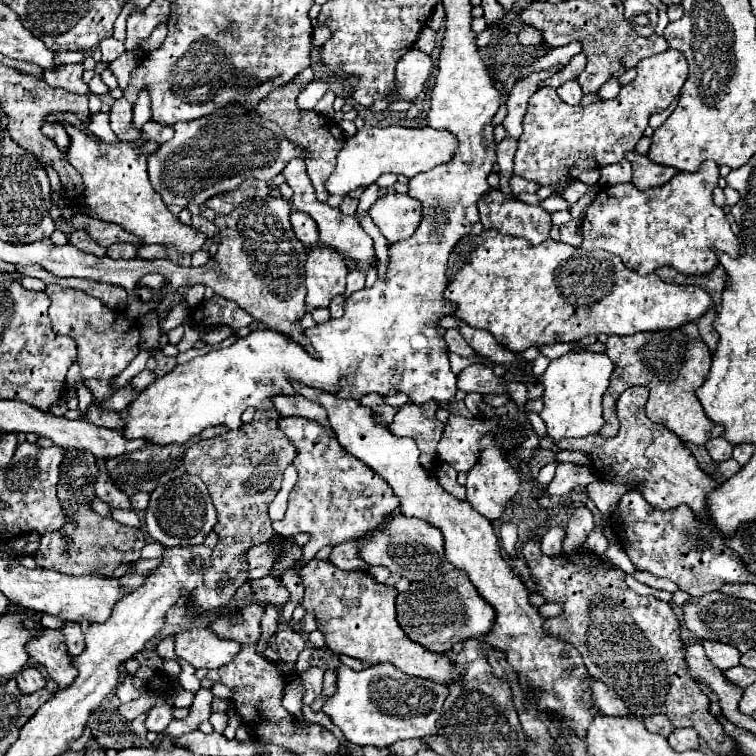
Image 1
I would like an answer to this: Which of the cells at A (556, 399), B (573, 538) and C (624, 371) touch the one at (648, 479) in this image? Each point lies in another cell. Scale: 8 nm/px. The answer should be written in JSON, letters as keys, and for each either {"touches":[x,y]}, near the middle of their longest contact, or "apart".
{"A":{"touches":[577,437]},"B":"apart","C":{"touches":[645,414]}}

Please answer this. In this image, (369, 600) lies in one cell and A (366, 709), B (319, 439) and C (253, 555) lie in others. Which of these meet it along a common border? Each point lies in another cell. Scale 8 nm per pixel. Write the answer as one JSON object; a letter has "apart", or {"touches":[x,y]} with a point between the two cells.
{"A":{"touches":[407,673]},"B":{"touches":[283,536]},"C":{"touches":[278,554]}}

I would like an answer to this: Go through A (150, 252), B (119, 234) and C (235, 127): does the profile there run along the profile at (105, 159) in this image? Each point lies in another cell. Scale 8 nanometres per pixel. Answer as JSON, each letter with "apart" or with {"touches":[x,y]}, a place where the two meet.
{"A":{"touches":[155,243]},"B":{"touches":[115,224]},"C":{"touches":[152,184]}}

